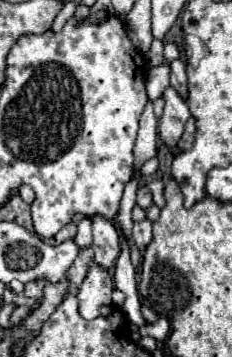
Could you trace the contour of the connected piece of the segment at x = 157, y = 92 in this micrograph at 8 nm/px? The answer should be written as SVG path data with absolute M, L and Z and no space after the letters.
M162 64L162 66L156 66L156 68L148 70L148 74L146 74L146 94L148 94L150 102L158 100L168 86L170 86L168 64Z

